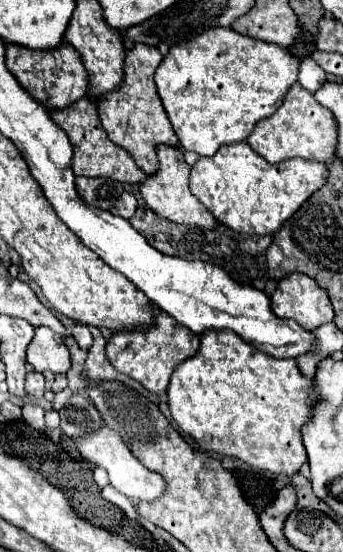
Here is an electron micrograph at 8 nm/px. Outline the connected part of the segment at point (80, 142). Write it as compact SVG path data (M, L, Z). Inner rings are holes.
M80 98L78 102L62 108L62 110L52 110L50 118L68 134L72 148L74 148L74 160L72 160L72 170L76 176L108 176L120 182L132 182L140 184L144 180L144 172L136 166L134 158L114 142L110 142L106 130L102 128L98 114L96 114L96 104L90 98Z

